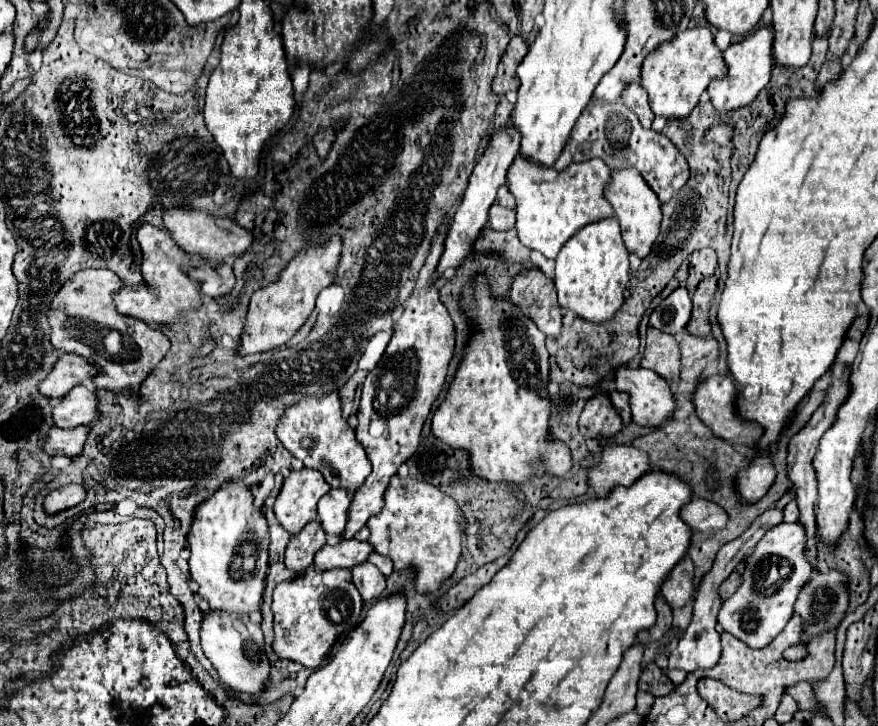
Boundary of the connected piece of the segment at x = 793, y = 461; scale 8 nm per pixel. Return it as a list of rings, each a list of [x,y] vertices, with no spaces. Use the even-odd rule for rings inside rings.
[[[835,364],[833,372],[831,372],[831,378],[829,378],[829,388],[827,388],[827,396],[825,396],[823,404],[815,410],[815,414],[811,416],[811,420],[807,422],[807,426],[799,434],[795,434],[791,438],[791,442],[789,442],[787,468],[789,468],[789,478],[793,482],[793,488],[797,492],[797,504],[799,504],[799,510],[801,510],[799,522],[805,524],[807,534],[809,534],[809,550],[807,550],[807,556],[813,562],[813,566],[817,564],[817,552],[813,552],[815,550],[815,504],[817,504],[817,474],[815,474],[815,468],[813,468],[813,456],[817,452],[817,446],[819,446],[819,440],[821,440],[823,432],[827,432],[831,428],[831,424],[837,420],[837,412],[839,412],[841,404],[849,396],[849,390],[851,388],[849,388],[847,372],[849,372],[849,366],[847,364]]]

